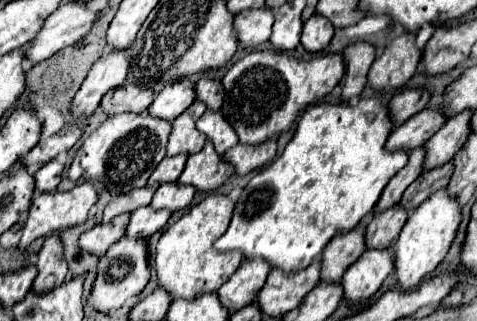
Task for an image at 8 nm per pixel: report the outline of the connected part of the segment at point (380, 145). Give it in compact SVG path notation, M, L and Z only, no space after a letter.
M364 98L356 104L308 106L298 122L294 138L288 142L282 156L260 170L242 190L230 228L214 242L214 248L220 252L240 250L246 260L262 258L272 268L278 268L286 274L308 268L336 234L350 232L366 214L372 212L384 186L400 168L404 168L408 154L384 150L384 142L390 132L392 122L388 118L388 106L378 98Z

